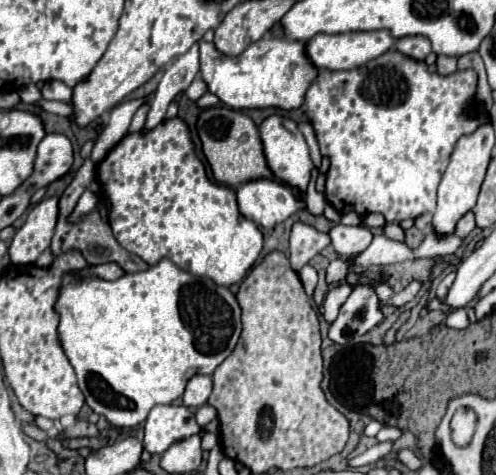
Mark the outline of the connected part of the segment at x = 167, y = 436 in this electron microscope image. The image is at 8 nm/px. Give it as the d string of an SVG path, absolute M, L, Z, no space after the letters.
M165 404L165 406L155 406L147 420L145 420L145 438L143 438L143 444L145 444L145 450L151 452L151 454L163 454L171 444L179 442L179 440L185 440L187 436L193 436L193 434L199 434L201 432L201 426L197 424L193 412L183 406L183 404Z

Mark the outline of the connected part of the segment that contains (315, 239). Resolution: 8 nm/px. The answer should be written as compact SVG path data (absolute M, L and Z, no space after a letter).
M295 222L291 228L291 266L293 270L301 270L315 254L319 254L327 244L331 242L329 234L317 232L315 228L303 224L303 222Z

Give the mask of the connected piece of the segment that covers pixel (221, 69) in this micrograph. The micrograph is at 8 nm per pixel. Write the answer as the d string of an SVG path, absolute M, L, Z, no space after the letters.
M263 38L251 44L239 56L223 56L211 42L199 42L201 46L201 78L207 84L207 90L215 94L225 106L233 110L249 108L299 108L305 100L305 92L311 80L317 76L315 66L307 60L299 40L283 38Z

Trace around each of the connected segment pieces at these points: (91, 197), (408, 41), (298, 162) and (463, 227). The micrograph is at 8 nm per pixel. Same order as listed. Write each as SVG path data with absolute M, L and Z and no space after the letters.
M91 190L83 192L83 196L79 198L79 204L75 206L75 212L71 214L71 220L79 220L79 216L89 214L95 206L97 206L97 194L93 194Z
M407 36L397 40L395 48L413 60L425 60L431 54L431 42L425 36Z
M271 114L269 118L265 118L261 122L259 132L261 132L261 140L263 140L263 150L265 150L267 166L273 172L273 176L277 180L283 180L289 186L295 186L301 192L305 192L311 168L313 168L313 162L311 162L305 138L303 138L301 130L297 128L297 124L291 118L285 118L285 116L279 116L279 114Z
M467 212L467 214L457 222L453 234L459 236L459 238L465 238L465 236L469 236L473 230L475 230L475 218L473 218L473 212Z

